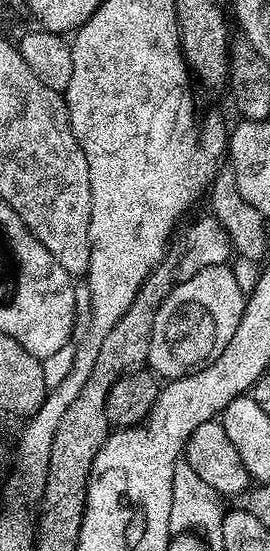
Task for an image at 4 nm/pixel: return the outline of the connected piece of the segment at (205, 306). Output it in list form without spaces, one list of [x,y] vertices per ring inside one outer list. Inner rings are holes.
[[[228,263],[207,266],[193,278],[174,283],[171,294],[167,294],[167,298],[161,303],[155,314],[148,367],[166,381],[178,380],[205,368],[212,360],[219,358],[219,354],[223,354],[223,350],[227,350],[227,342],[231,342],[231,334],[235,334],[235,326],[239,326],[241,321],[246,299],[247,294],[242,291],[233,269]]]

